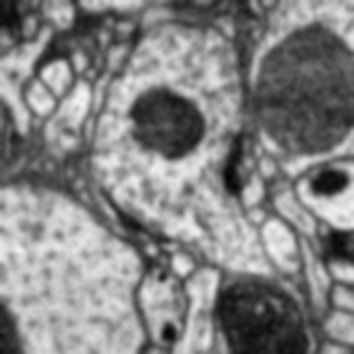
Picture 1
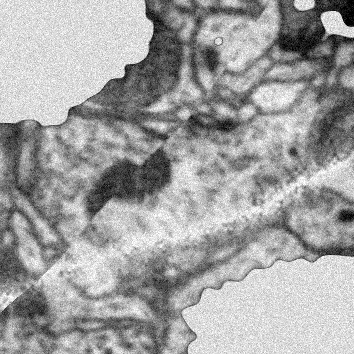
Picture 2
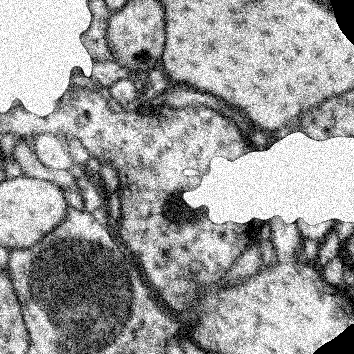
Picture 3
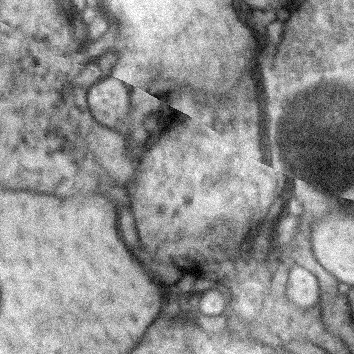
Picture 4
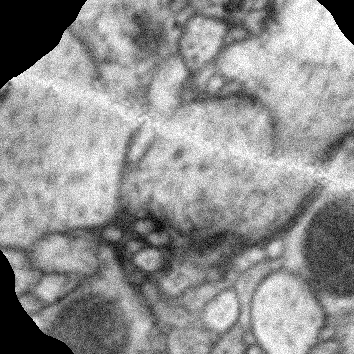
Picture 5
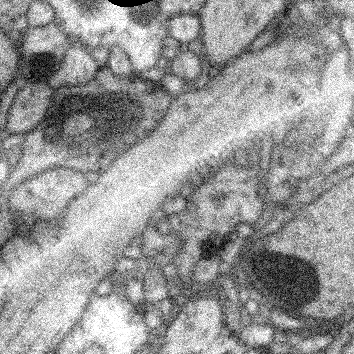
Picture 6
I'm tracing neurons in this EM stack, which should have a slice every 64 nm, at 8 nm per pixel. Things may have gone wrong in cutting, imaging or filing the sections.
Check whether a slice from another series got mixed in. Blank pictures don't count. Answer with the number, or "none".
6

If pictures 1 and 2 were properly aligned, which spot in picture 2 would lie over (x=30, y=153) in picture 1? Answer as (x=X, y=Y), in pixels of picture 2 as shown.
(x=144, y=311)

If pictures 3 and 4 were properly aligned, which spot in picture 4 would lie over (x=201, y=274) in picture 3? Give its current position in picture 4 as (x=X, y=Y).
(x=212, y=93)

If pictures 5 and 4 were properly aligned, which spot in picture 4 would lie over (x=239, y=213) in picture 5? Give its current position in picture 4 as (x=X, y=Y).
(x=245, y=206)

